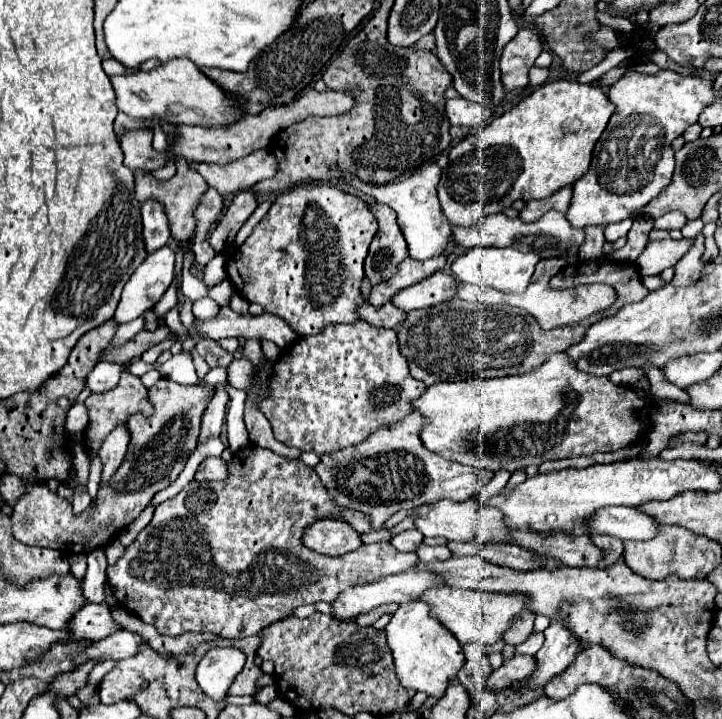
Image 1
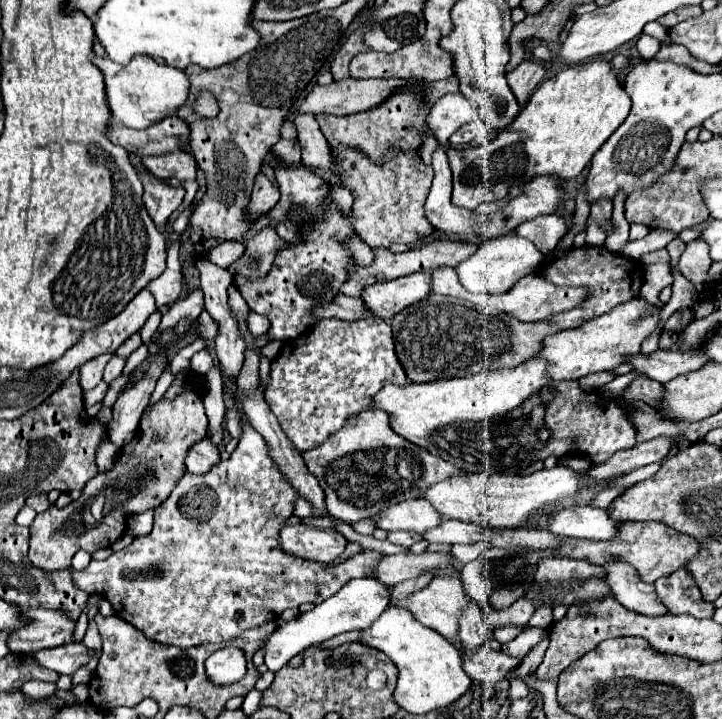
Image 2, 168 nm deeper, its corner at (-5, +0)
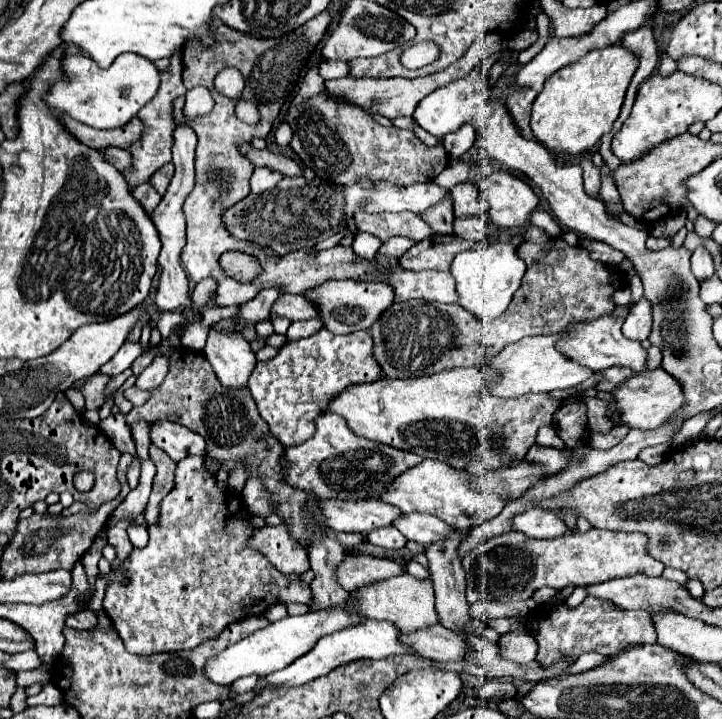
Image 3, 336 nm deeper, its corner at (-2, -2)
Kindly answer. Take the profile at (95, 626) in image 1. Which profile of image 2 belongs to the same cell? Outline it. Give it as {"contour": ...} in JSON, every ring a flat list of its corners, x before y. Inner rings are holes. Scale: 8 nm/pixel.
{"contour":[[28,609,24,613,24,617,30,619,30,623,18,631,12,631,12,637,8,641,8,647,12,649,12,653,36,653,40,649,74,643,76,621,72,621,64,611,60,611,60,609]]}

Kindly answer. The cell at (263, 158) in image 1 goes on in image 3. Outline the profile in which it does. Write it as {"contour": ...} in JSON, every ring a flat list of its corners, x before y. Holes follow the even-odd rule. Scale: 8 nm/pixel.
{"contour":[[167,163,167,165,163,165,153,177,151,177,151,185,155,187,155,191,159,193,159,195,163,195,165,191,167,191,167,185,169,185,169,181,171,181,171,177,173,177,173,173,175,173,175,169,173,169,173,163]]}

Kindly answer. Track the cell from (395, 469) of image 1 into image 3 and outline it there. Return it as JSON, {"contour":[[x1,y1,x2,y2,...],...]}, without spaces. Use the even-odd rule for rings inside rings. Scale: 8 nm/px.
{"contour":[[323,413,315,419,313,437,285,449,285,463,289,463,285,483,301,491,311,491,323,499,379,499,387,483,421,461,419,455,409,451,357,437,339,415]]}

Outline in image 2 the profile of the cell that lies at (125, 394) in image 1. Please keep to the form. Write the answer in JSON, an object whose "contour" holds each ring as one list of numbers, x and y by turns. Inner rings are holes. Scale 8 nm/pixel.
{"contour":[[134,333,130,339,126,339,126,341,124,341,116,351,114,351,114,355,128,359,128,357,130,357,130,353,132,353,132,351,136,351,140,345,142,345,142,339,140,339,140,335,138,335,138,333]]}

